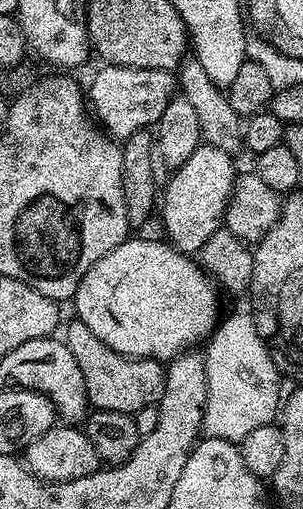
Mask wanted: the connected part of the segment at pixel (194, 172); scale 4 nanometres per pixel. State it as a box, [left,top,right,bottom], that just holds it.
[159,142,239,254]

